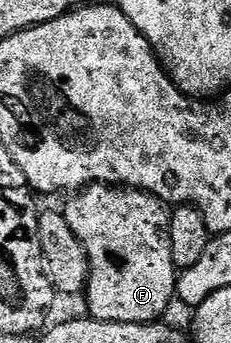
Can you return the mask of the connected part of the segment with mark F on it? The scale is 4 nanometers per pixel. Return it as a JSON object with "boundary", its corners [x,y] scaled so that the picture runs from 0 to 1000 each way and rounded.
{"boundary":[[[459,534],[381,539],[377,548],[338,554],[312,574],[325,577],[290,601],[268,601],[264,618],[294,644],[294,656],[312,668],[342,714],[377,738],[390,808],[372,828],[368,869],[377,866],[381,895],[429,901],[424,921],[455,936],[554,936],[597,948],[684,939],[701,927],[688,921],[736,895],[740,875],[753,880],[766,866],[766,776],[749,755],[749,732],[740,729],[740,621],[727,601],[658,569],[658,563],[628,563],[615,551],[554,551]]]}

